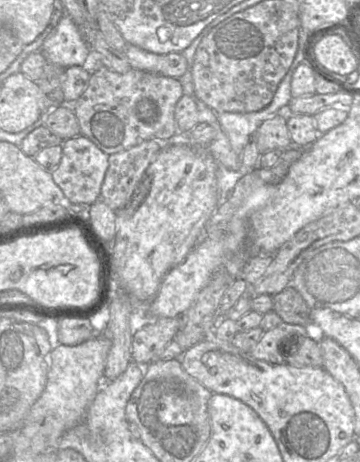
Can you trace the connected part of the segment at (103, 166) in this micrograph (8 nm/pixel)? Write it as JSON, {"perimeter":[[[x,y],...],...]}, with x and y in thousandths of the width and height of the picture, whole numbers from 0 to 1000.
{"perimeter":[[[228,290],[178,303],[172,340],[144,372],[144,383],[178,420],[183,444],[194,439],[256,444],[278,431],[283,396],[303,359],[300,340],[303,335]]]}

